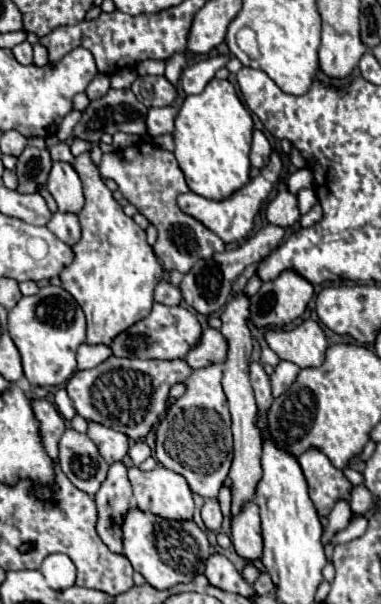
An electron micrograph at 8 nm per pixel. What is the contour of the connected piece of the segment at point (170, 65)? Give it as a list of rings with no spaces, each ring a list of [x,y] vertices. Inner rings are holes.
[[[178,53],[166,60],[164,75],[169,82],[177,87],[178,80],[183,68],[186,66],[187,59],[184,53]]]

